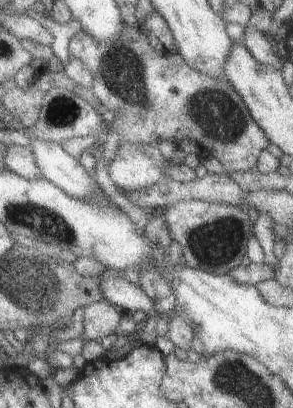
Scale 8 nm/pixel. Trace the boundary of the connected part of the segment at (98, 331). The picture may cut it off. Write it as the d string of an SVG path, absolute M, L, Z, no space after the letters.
M101 299L97 303L89 303L83 309L83 337L85 341L101 341L111 335L117 327L119 317L123 315L119 307Z

